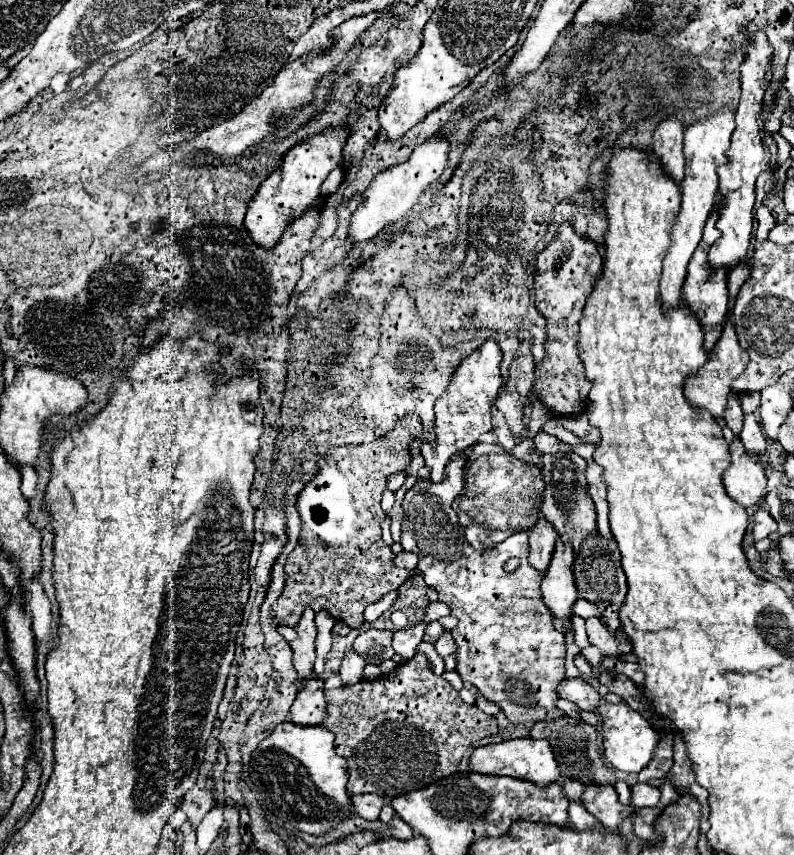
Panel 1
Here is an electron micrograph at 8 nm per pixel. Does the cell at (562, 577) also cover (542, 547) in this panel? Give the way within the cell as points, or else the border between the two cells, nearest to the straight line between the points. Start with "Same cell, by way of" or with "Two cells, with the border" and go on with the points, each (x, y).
Two cells, with the border (543, 573), (546, 571), (546, 568), (548, 568), (550, 560), (552, 559), (553, 545), (555, 544), (555, 541), (559, 539)

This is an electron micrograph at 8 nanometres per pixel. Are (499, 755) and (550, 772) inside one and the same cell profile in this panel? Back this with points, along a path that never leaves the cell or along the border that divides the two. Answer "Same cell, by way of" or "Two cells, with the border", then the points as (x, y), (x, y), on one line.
Same cell, by way of (516, 755), (542, 759)

